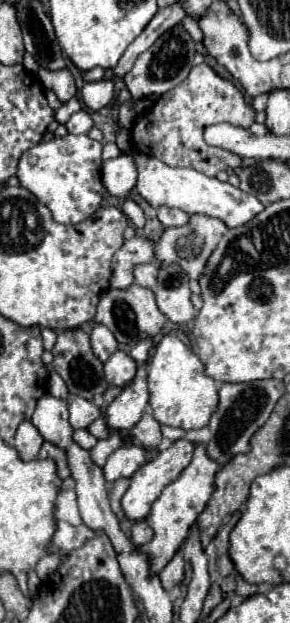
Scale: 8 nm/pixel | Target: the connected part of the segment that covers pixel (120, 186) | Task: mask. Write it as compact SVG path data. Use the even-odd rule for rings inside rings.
M119 155L101 163L101 181L115 197L127 197L137 183L137 167L129 155Z

